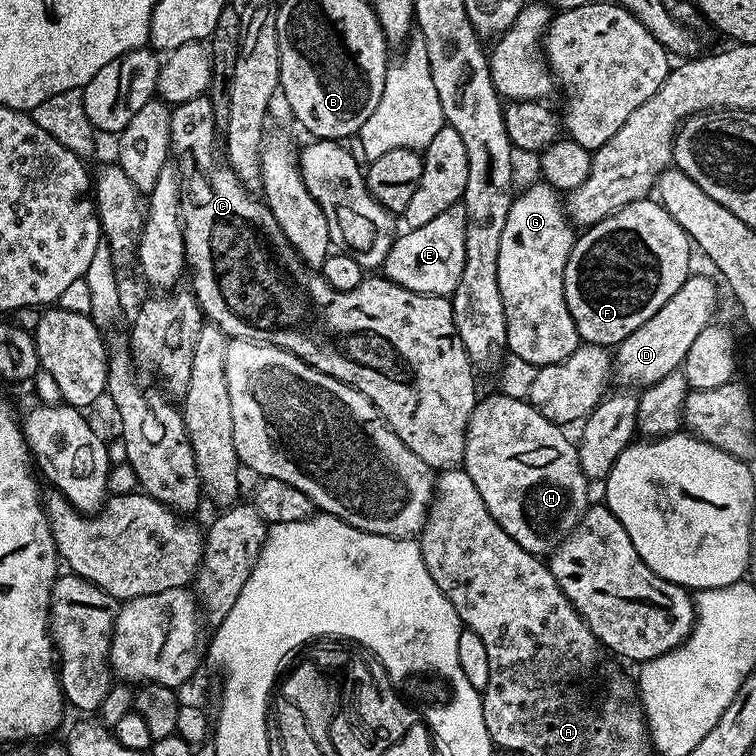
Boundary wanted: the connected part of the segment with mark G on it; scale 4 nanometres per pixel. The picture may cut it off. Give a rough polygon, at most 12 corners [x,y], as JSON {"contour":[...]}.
{"contour":[[545,182],[517,195],[498,250],[511,355],[581,344],[564,276],[578,232]]}

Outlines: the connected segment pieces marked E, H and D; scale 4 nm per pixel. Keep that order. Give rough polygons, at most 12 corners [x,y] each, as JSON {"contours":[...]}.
{"contours":[[[459,202],[401,231],[384,279],[451,297],[466,266]],[[483,397],[462,467],[543,557],[588,513],[579,447],[527,400]],[[689,275],[614,348],[614,376],[647,386],[677,371],[713,323],[716,284]]]}

